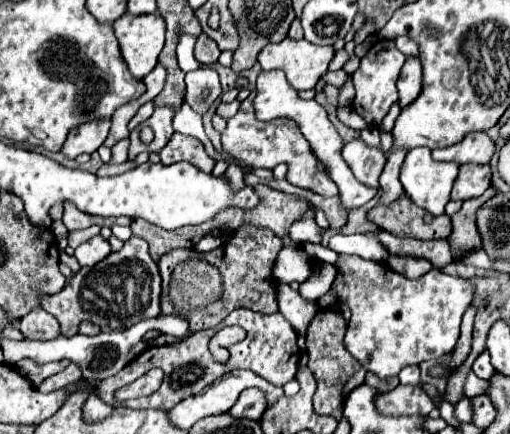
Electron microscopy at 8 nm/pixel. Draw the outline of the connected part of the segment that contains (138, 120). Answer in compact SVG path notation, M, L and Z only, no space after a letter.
M152 101L141 106L137 114L131 119L128 124L128 129L132 131L135 127L147 120L154 112L154 104Z

